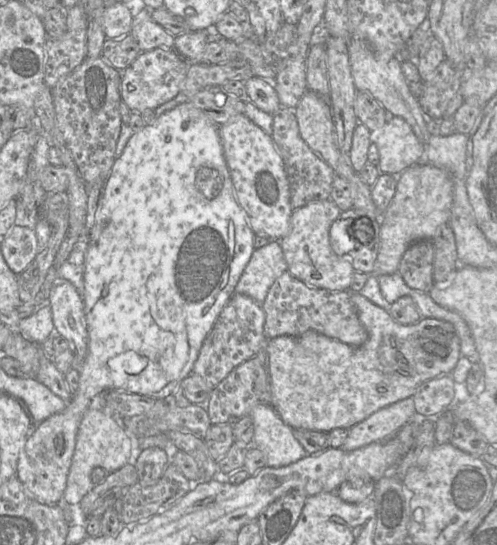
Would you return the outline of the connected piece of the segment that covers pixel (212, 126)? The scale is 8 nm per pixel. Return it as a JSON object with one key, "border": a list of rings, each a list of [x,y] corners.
{"border":[[[190,101],[178,104],[165,112],[151,125],[132,135],[122,155],[118,157],[105,183],[95,217],[94,226],[89,231],[85,267],[85,292],[83,301],[88,332],[87,355],[79,365],[80,379],[77,392],[67,402],[65,409],[44,420],[21,450],[16,476],[27,493],[40,503],[62,504],[76,446],[76,436],[80,422],[88,408],[93,408],[94,397],[100,393],[118,390],[156,399],[171,399],[181,381],[192,374],[202,343],[224,306],[235,292],[237,283],[254,251],[255,233],[234,194],[229,169],[227,167],[219,126],[204,111]]]}

